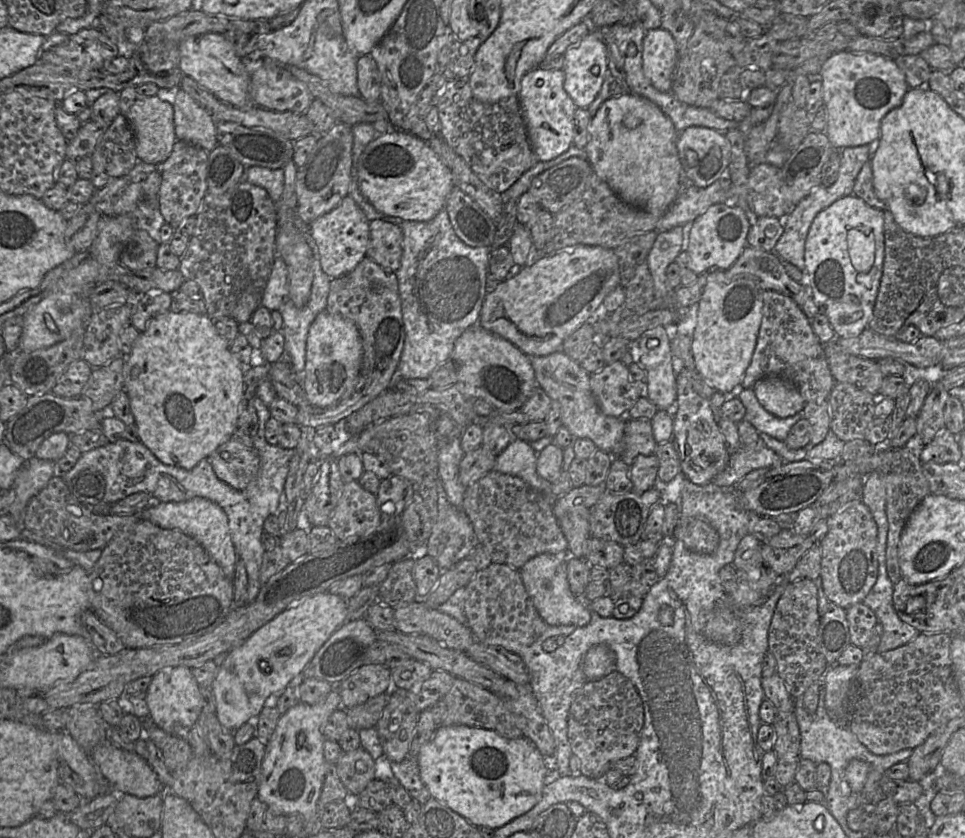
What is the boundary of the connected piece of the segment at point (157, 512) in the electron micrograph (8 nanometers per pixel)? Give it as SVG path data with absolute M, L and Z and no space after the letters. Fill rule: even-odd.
M202 497L184 502L154 502L141 511L140 515L141 519L162 529L178 530L194 538L220 566L226 577L233 581L237 553L231 539L227 515L219 505Z

